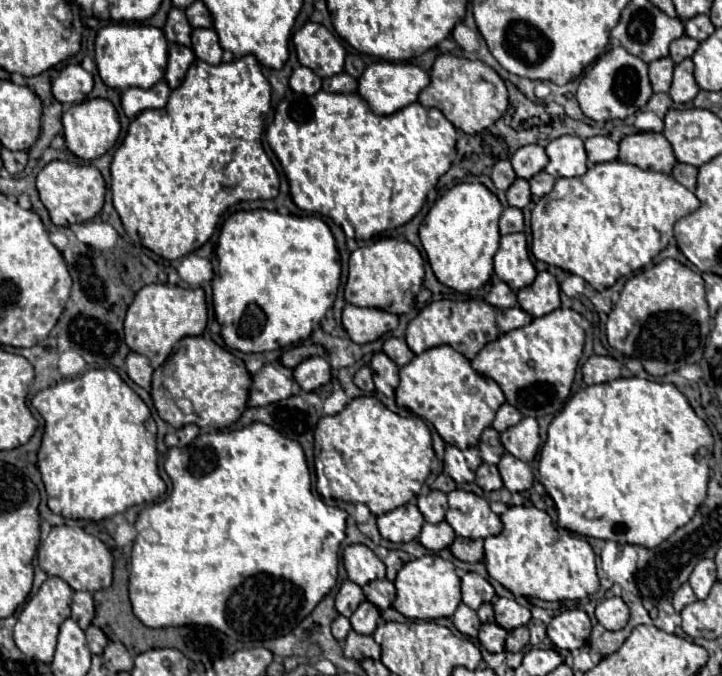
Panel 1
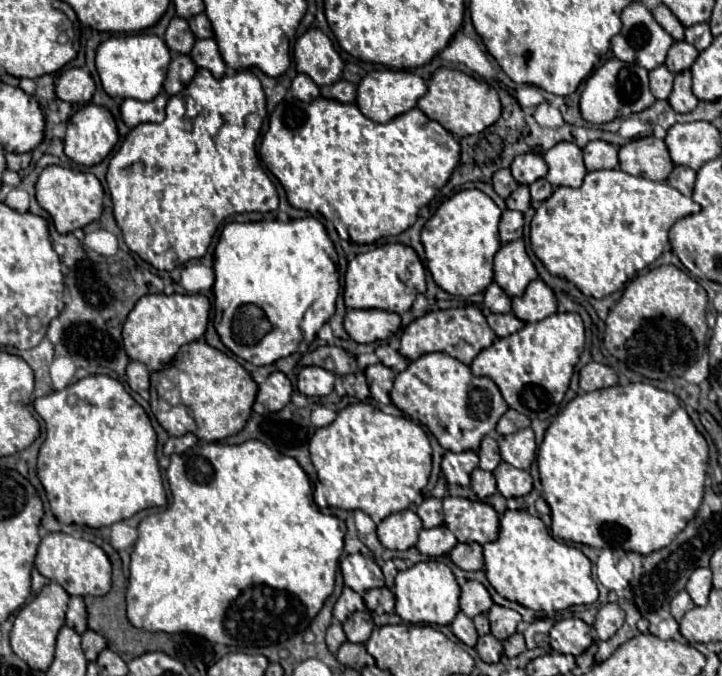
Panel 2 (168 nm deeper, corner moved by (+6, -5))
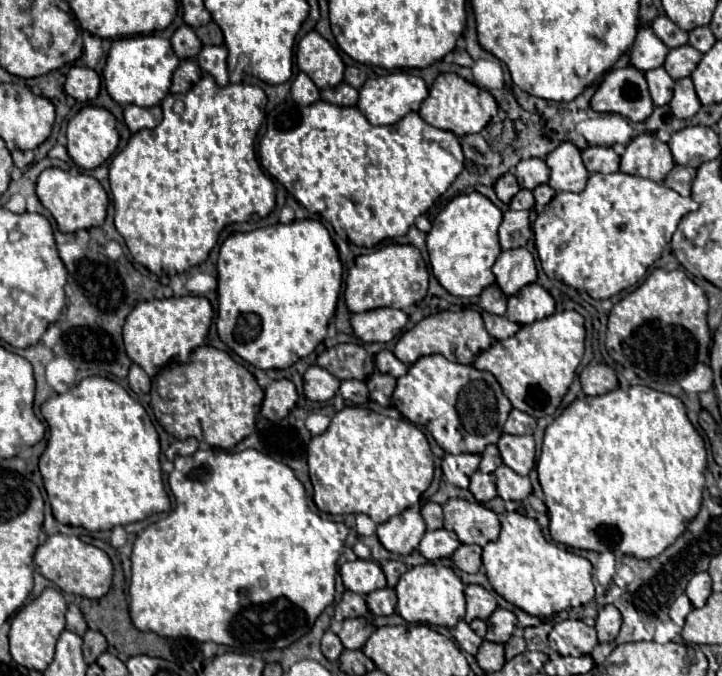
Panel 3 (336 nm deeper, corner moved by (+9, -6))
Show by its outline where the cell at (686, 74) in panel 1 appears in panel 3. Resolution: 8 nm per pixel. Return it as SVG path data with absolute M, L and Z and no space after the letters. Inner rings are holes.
M684 77L684 79L678 79L676 81L676 87L674 87L674 97L670 101L670 107L672 107L672 113L674 117L678 119L688 119L688 117L694 117L702 103L694 91L694 85L692 85L692 79L690 77Z

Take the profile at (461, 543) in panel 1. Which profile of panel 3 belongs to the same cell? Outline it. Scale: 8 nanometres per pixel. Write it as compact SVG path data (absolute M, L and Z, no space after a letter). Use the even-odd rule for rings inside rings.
M460 545L454 555L452 555L452 561L458 569L466 571L466 573L478 573L480 567L482 567L482 547L478 545Z

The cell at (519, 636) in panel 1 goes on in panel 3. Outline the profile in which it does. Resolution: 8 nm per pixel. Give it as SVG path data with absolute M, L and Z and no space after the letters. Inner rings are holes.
M514 635L504 647L506 647L506 659L512 659L512 657L516 657L516 655L520 655L520 653L526 651L526 641L522 637Z

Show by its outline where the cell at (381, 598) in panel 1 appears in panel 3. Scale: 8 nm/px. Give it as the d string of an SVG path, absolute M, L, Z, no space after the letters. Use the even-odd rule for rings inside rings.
M382 589L366 595L366 603L374 615L392 615L396 607L394 589Z

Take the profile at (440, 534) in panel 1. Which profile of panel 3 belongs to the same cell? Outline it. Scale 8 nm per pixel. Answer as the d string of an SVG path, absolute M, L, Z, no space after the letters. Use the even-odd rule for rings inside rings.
M438 529L438 531L426 531L418 551L428 559L428 561L436 561L442 557L450 557L456 549L458 549L460 541L454 535L454 531L448 529Z

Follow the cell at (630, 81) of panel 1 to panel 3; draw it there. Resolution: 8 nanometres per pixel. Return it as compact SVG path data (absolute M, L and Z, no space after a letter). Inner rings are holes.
M634 67L606 73L590 105L594 111L618 113L630 121L644 121L654 111L646 79Z

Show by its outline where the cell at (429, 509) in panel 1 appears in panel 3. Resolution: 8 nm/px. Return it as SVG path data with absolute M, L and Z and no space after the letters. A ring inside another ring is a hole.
M426 503L422 507L422 517L424 517L428 529L440 529L442 527L442 507L438 503Z

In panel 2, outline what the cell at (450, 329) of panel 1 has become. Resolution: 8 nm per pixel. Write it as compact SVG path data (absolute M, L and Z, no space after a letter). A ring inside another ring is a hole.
M465 306L465 308L449 308L449 310L435 310L427 312L425 316L413 320L403 336L401 336L401 348L399 352L407 360L417 360L423 354L429 352L447 352L449 356L461 360L463 364L471 364L471 360L485 348L489 348L495 340L493 330L489 328L483 312L477 306Z

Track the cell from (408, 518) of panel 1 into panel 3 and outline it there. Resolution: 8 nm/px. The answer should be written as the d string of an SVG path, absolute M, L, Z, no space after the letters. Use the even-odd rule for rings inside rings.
M402 511L400 515L394 515L390 521L378 525L378 539L380 543L392 551L392 553L398 553L398 555L410 555L422 535L426 533L426 523L422 519L420 513L416 511Z

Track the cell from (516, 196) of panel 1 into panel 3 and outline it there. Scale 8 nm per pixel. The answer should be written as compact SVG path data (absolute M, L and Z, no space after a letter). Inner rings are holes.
M520 189L518 195L514 195L510 207L512 207L512 209L532 209L532 207L534 207L532 191L528 191L528 189Z

